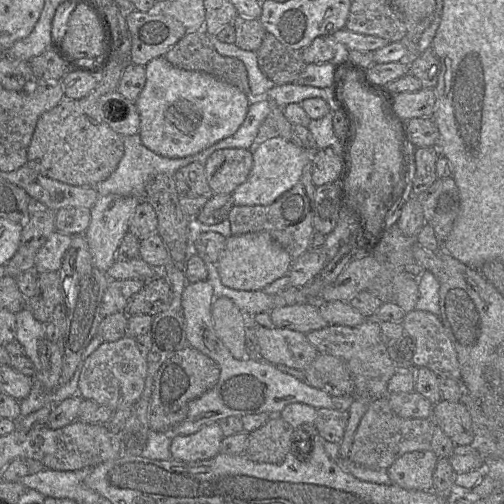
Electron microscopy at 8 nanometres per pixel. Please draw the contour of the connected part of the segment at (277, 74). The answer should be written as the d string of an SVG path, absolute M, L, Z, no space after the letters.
M267 32L257 55L259 68L275 85L295 82L307 65L301 50L288 48Z

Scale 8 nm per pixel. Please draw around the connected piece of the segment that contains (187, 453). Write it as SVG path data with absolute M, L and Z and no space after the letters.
M219 423L203 426L190 435L171 436L171 458L184 462L196 462L215 457L221 451L224 435Z

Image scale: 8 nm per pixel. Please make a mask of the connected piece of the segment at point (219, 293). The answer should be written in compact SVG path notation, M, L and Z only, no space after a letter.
M204 260L207 268L207 282L213 287L214 297L227 297L231 299L241 312L257 315L263 312L270 312L273 307L273 296L264 293L262 290L244 291L228 288L222 284L216 264Z

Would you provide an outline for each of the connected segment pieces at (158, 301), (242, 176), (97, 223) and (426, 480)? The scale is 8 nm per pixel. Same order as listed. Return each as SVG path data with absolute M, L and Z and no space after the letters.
M158 274L134 294L128 301L125 313L132 315L150 315L152 317L164 312L172 301L170 283Z
M241 148L216 150L204 163L206 179L214 194L232 195L247 180L252 167L252 150Z
M108 194L99 196L90 209L91 220L84 232L84 237L88 243L93 264L101 272L106 273L117 261L118 247L125 234L129 231L130 220L141 201L140 198L136 197Z
M432 450L409 452L386 471L392 484L403 489L433 491L433 473L438 459Z

